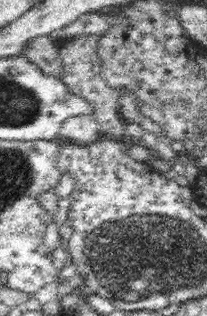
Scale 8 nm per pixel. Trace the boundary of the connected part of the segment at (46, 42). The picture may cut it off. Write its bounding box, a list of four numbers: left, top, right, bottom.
[23,35,63,78]

